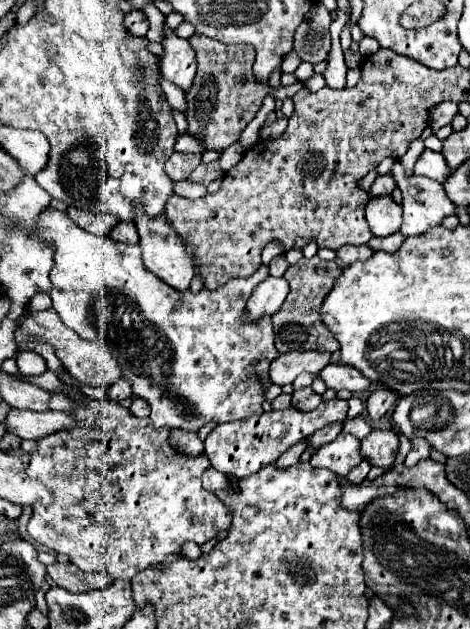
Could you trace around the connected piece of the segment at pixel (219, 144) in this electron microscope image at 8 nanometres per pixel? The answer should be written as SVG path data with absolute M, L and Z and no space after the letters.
M194 34L190 44L196 52L196 78L194 86L186 94L186 134L194 136L204 144L204 150L222 152L230 144L240 140L242 130L256 116L262 106L262 100L272 94L268 82L260 82L252 74L254 64L254 48L248 44L222 44L218 40L210 40L206 36Z

